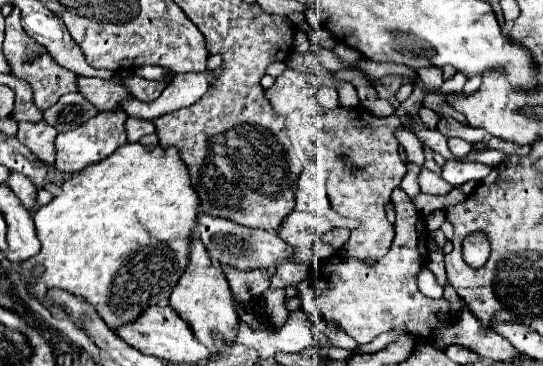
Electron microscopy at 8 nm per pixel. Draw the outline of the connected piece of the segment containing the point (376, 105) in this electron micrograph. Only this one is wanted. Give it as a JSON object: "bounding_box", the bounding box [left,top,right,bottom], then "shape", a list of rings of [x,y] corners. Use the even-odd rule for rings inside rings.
{"bounding_box":[361,98,395,116],"shape":[[[381,98],[379,100],[363,100],[361,106],[367,108],[369,112],[373,112],[375,116],[391,116],[391,114],[395,114],[395,108],[387,100],[381,100]]]}

